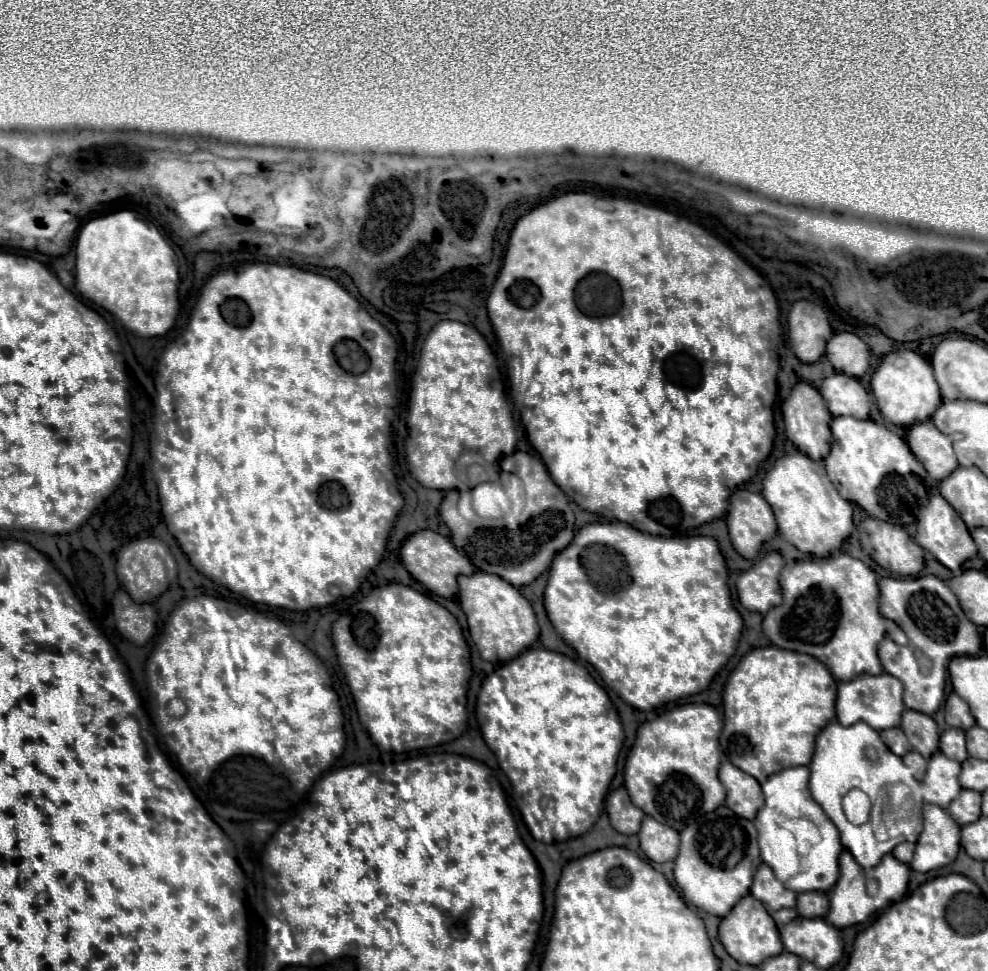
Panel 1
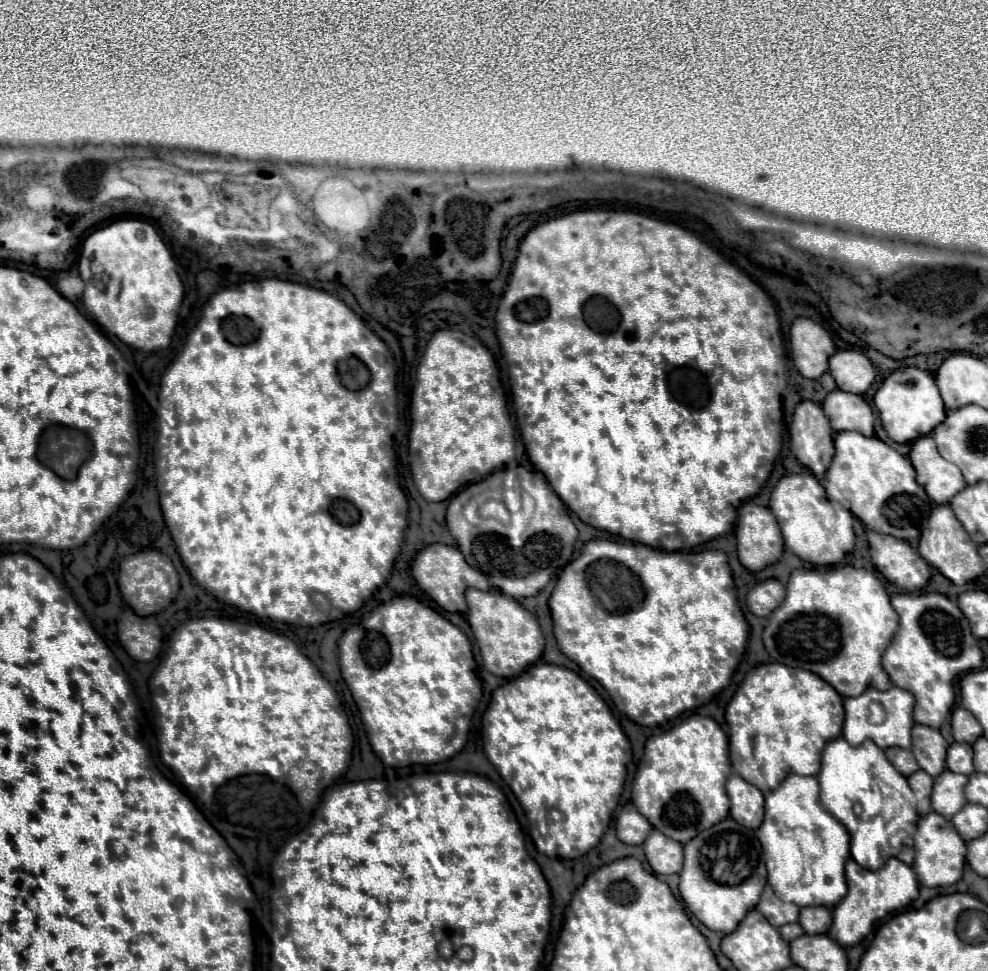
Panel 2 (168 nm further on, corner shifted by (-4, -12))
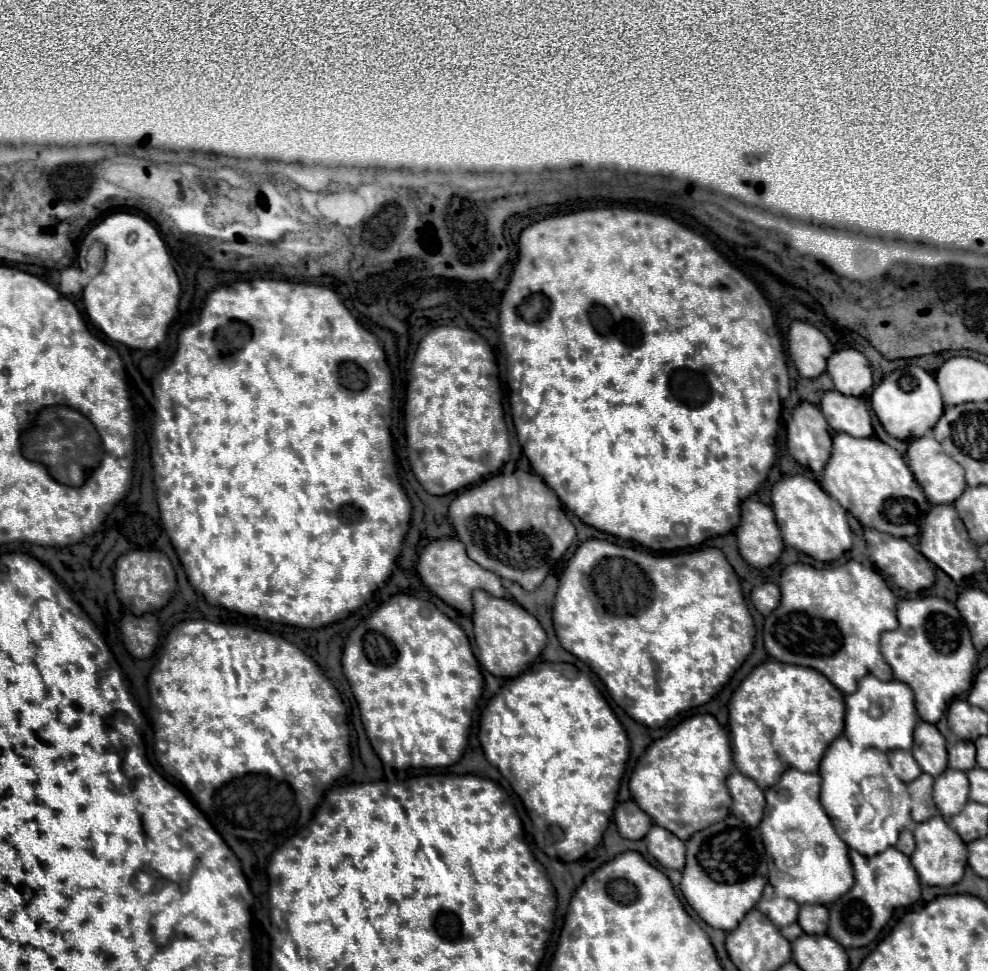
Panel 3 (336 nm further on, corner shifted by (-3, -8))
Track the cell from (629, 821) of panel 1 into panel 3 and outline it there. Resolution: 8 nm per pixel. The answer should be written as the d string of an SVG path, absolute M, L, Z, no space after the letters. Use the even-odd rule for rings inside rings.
M632 800L622 802L614 810L614 822L618 832L626 840L642 840L652 826L652 820L646 812L642 812Z

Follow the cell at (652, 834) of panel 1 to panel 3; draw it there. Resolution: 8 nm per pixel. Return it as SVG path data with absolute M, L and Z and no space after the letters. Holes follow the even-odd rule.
M652 824L650 832L646 834L644 840L646 840L650 856L656 862L660 862L664 868L672 868L672 870L682 870L684 868L686 846L672 832L668 832L668 830Z

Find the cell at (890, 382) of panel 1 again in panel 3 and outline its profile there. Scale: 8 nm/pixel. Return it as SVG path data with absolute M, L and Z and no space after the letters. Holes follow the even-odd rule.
M906 366L888 374L884 382L880 382L874 388L870 400L884 430L898 440L926 436L942 416L942 398L940 398L938 384L930 372L918 366Z

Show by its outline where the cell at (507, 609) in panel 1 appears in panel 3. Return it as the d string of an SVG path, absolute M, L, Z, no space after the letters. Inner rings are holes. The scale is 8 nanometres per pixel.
M474 590L474 638L478 646L478 662L482 668L492 672L494 676L514 678L524 672L542 652L546 644L546 632L542 630L540 622L524 610L520 604L508 598L494 598L484 590Z

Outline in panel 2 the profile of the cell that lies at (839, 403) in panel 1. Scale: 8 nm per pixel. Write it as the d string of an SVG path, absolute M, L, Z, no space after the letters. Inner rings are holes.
M833 390L823 402L823 412L825 416L829 416L831 428L835 432L855 430L863 436L873 434L875 414L861 396L851 396L849 392Z

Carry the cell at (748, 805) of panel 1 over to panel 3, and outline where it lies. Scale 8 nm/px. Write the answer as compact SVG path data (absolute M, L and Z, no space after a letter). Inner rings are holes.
M740 772L730 774L726 784L732 794L732 806L730 806L732 816L738 816L738 820L756 828L762 820L764 806L766 806L764 792L758 788L758 784L752 778Z

